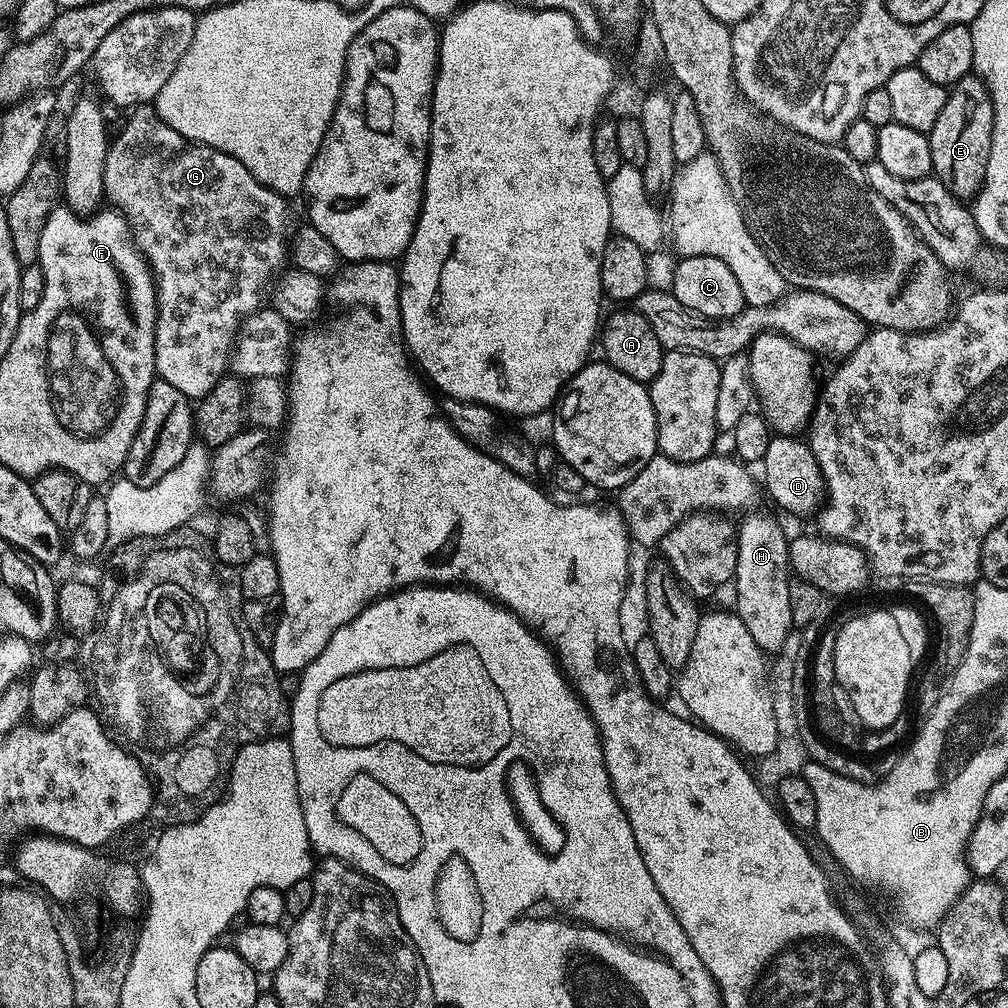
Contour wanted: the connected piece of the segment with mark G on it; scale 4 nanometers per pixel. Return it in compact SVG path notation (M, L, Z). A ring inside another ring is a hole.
M151 103L135 105L127 116L128 121L121 126L117 136L115 133L111 137L108 146L104 163L104 195L107 203L124 217L125 223L128 224L128 235L135 244L137 252L144 257L144 261L151 268L156 282L156 329L154 330L156 375L159 379L170 382L170 386L182 390L182 394L186 394L189 401L199 402L217 384L220 377L229 371L229 356L233 350L233 341L244 317L261 307L260 291L263 290L268 275L270 280L273 273L284 264L283 260L286 260L286 237L289 232L288 208L284 204L287 203L285 197L279 196L277 192L258 182L254 174L250 174L250 170L246 170L246 166L238 162L238 158L217 148L211 148L209 144L198 144L195 140L187 140L182 134L178 134L174 126L167 124L156 113Z

